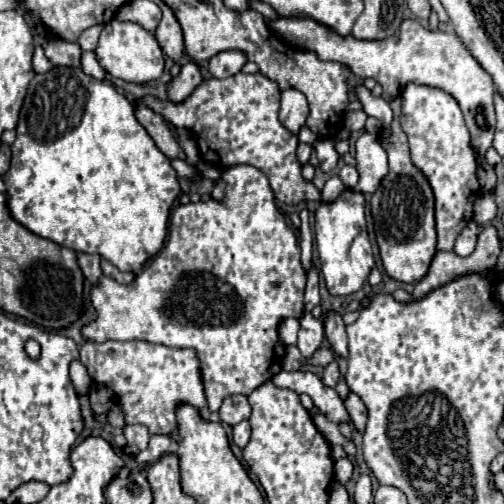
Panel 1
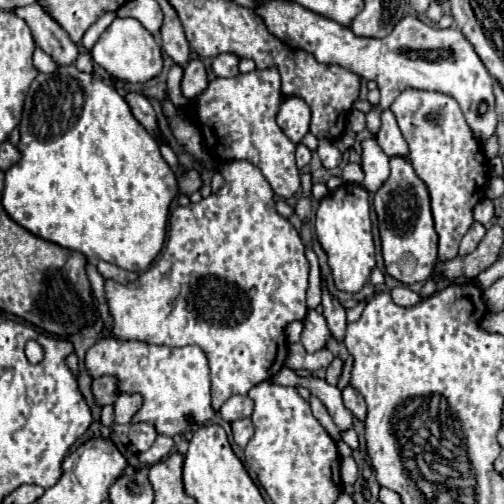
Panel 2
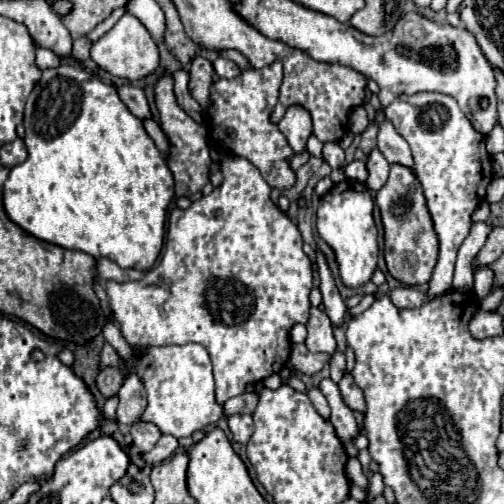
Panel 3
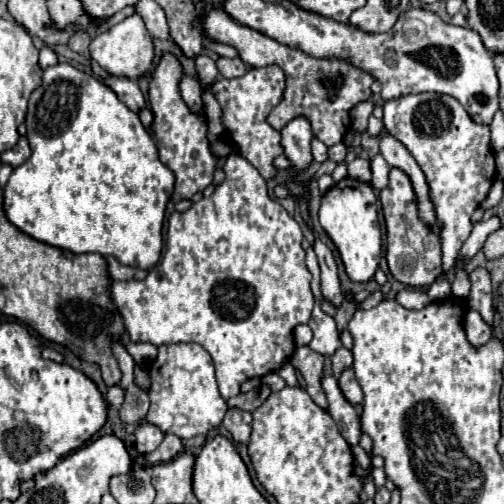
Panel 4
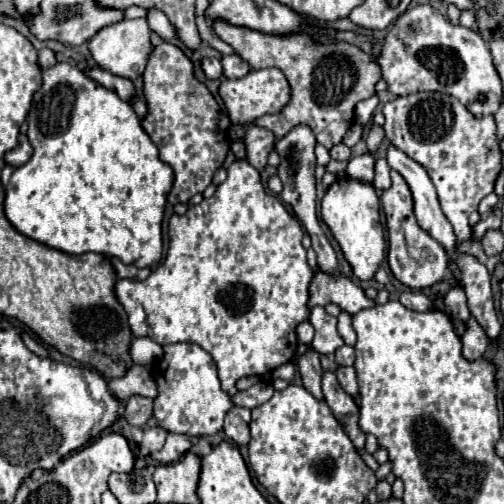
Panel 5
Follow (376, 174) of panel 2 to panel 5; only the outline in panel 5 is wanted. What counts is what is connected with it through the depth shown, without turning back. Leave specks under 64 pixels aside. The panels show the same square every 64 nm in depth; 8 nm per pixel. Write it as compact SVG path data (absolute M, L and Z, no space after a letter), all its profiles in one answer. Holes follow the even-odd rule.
M378 158L374 164L374 170L376 170L376 176L374 176L372 186L376 190L386 190L390 186L390 166L388 166L386 158Z

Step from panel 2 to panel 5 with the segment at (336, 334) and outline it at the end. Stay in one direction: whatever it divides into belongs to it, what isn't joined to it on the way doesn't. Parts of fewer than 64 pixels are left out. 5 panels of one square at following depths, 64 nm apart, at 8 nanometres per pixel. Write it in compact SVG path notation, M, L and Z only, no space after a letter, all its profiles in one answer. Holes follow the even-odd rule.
M298 124L296 128L292 128L292 132L288 132L286 136L282 136L276 142L276 152L280 154L282 162L278 166L278 176L284 184L284 190L280 194L280 198L292 206L294 214L298 216L298 220L302 222L302 226L306 228L306 232L312 238L312 248L318 254L318 266L324 274L338 274L338 260L336 254L330 246L330 242L326 240L318 218L316 218L316 178L314 178L314 168L316 168L316 156L314 156L314 146L316 146L316 138L312 134L312 130L304 124Z

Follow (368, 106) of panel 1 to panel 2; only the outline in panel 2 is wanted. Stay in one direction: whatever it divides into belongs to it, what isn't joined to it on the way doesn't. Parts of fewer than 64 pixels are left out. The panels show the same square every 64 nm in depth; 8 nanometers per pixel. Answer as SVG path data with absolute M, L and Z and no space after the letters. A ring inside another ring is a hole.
M390 108L380 112L380 120L382 120L382 128L378 132L378 144L382 146L382 150L388 156L408 156L408 144L396 124L396 118L392 114Z

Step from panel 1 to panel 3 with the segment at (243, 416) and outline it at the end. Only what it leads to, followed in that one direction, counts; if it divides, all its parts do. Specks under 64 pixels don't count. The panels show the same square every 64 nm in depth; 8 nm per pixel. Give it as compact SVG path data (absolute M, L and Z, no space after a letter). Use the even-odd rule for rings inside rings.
M244 392L240 396L230 398L224 402L224 416L234 416L234 414L252 414L254 408L258 406L258 394L256 392Z

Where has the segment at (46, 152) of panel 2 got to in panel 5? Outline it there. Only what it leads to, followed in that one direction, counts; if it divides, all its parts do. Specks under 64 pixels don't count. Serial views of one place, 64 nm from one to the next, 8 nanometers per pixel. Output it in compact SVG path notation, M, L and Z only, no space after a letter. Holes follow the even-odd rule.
M58 62L44 70L42 86L32 96L28 140L34 154L26 164L14 170L4 200L6 218L18 232L68 254L98 252L116 256L136 268L150 268L160 262L162 218L174 172L158 158L158 148L144 132L140 118L128 102L120 100L116 92L100 86L68 62Z

